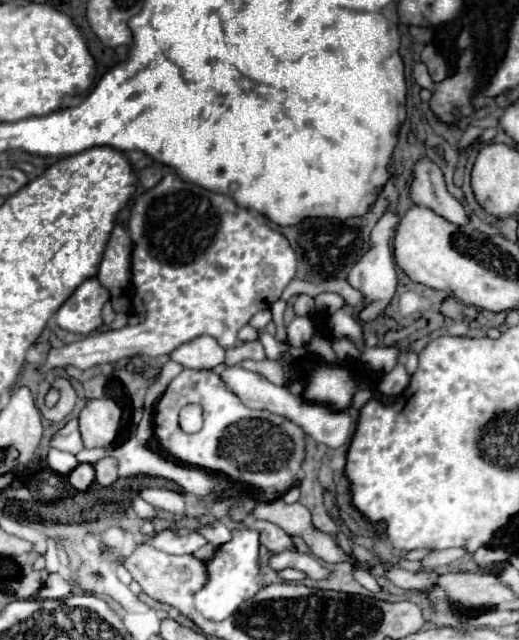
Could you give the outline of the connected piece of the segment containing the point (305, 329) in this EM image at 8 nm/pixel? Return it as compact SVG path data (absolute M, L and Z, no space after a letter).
M295 317L287 325L287 341L293 347L305 347L311 341L313 333L315 333L315 327L313 327L311 319L307 319L307 317Z

